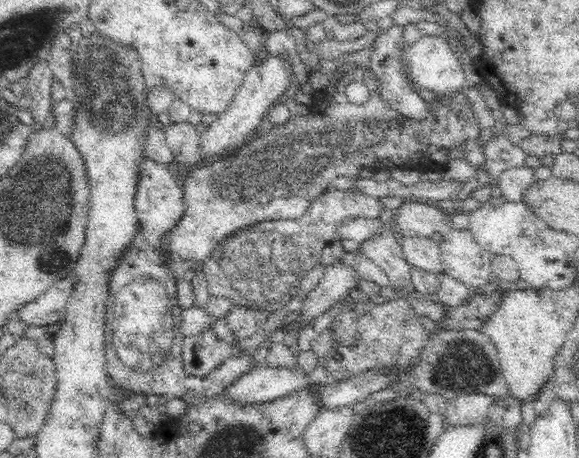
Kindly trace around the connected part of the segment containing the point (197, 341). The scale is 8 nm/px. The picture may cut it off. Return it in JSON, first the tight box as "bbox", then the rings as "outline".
{"bbox":[180,328,236,378],"outline":[[[211,328],[183,339],[180,363],[187,376],[202,378],[219,367],[236,350],[231,343],[218,339]]]}

